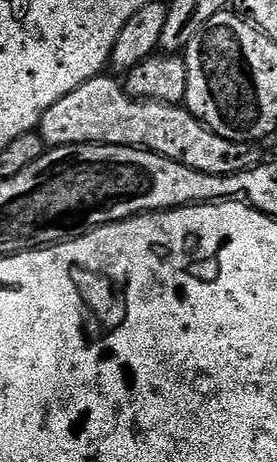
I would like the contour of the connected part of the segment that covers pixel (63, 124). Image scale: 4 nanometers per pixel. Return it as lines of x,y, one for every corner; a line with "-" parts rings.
100,75
81,83
69,95
57,99
49,111
45,111
43,118
39,120
37,132
43,137
48,147
61,145
133,145
150,149
153,153
159,153
162,157
173,159
185,167
193,167
193,171
205,171
209,175
233,175
254,165
260,164
258,144
250,141
230,141
213,130
208,129
202,121
191,114
190,109
179,103
170,101
153,101
150,99
132,99
122,84
115,81
111,75

